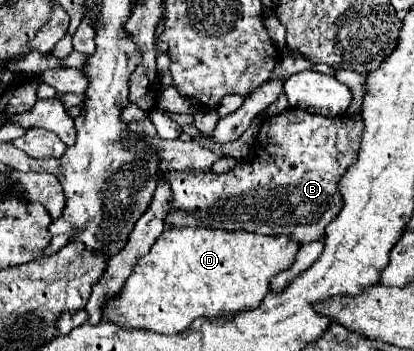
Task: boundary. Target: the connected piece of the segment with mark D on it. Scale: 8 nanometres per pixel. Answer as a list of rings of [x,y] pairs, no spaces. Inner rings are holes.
[[[170,227],[156,239],[152,249],[140,259],[140,263],[134,265],[132,275],[126,279],[120,293],[106,301],[102,315],[122,329],[150,329],[156,333],[172,335],[190,327],[190,323],[198,317],[224,317],[230,313],[256,309],[270,289],[270,279],[294,263],[298,249],[300,245],[290,241],[286,235]]]

